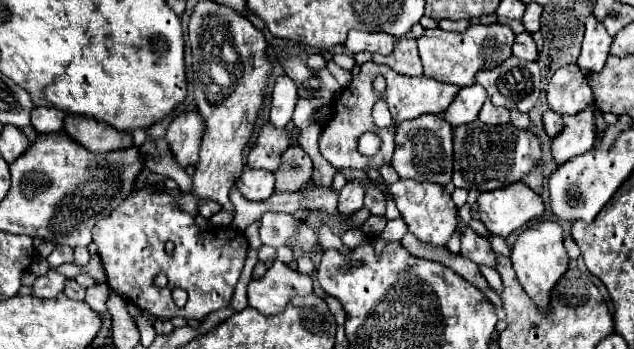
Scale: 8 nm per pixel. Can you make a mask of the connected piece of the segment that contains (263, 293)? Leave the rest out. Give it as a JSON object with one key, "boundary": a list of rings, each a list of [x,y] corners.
{"boundary":[[[275,262],[267,270],[265,278],[251,280],[247,288],[249,306],[257,308],[265,316],[281,314],[291,302],[291,298],[309,294],[313,294],[311,276],[303,276],[283,262]]]}

